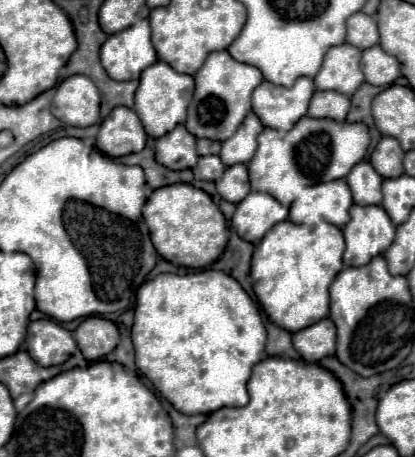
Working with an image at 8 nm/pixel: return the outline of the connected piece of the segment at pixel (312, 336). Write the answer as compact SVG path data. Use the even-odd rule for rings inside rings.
M322 318L320 322L294 332L292 340L306 362L320 362L324 356L334 356L336 326L332 326L330 318Z

